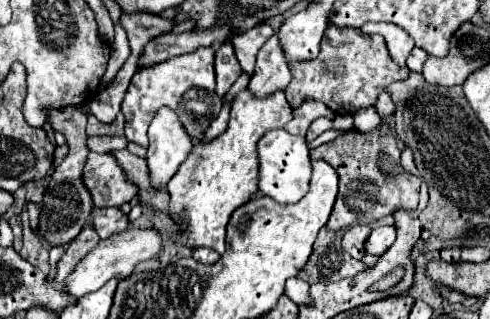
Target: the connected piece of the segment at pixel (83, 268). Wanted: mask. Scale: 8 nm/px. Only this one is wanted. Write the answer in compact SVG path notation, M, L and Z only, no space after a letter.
M128 228L124 232L112 234L110 238L100 240L98 246L94 250L90 250L90 254L86 254L80 260L80 264L76 264L76 268L64 280L66 292L74 298L82 298L84 294L90 294L90 292L98 290L100 286L104 286L110 278L128 278L138 262L150 260L152 256L158 254L158 250L162 250L162 234L156 232L154 228L146 228L146 230Z

